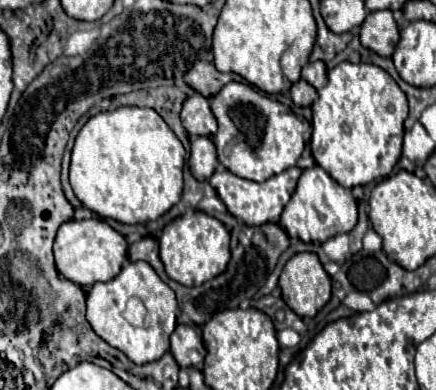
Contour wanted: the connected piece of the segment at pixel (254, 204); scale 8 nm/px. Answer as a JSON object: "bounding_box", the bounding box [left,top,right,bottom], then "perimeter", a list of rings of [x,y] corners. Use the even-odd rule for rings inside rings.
{"bounding_box":[210,167,302,225],"perimeter":[[[290,167],[280,175],[274,175],[274,177],[266,179],[266,181],[262,181],[262,183],[256,183],[256,181],[242,179],[238,175],[230,173],[230,171],[220,171],[220,173],[216,171],[210,177],[210,185],[218,193],[218,197],[226,203],[228,211],[236,219],[244,221],[246,225],[264,225],[264,223],[278,223],[282,209],[286,207],[286,203],[290,201],[292,193],[296,189],[300,173],[302,173],[300,167]]]}

